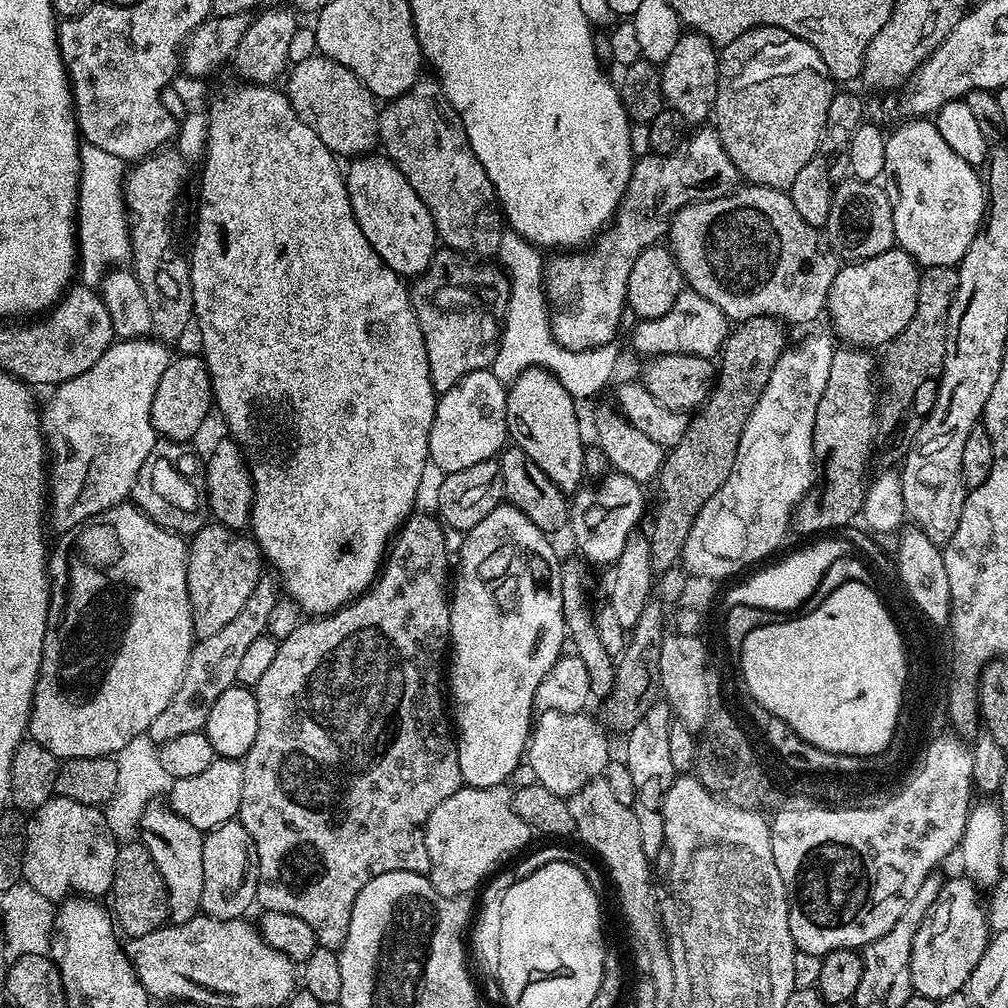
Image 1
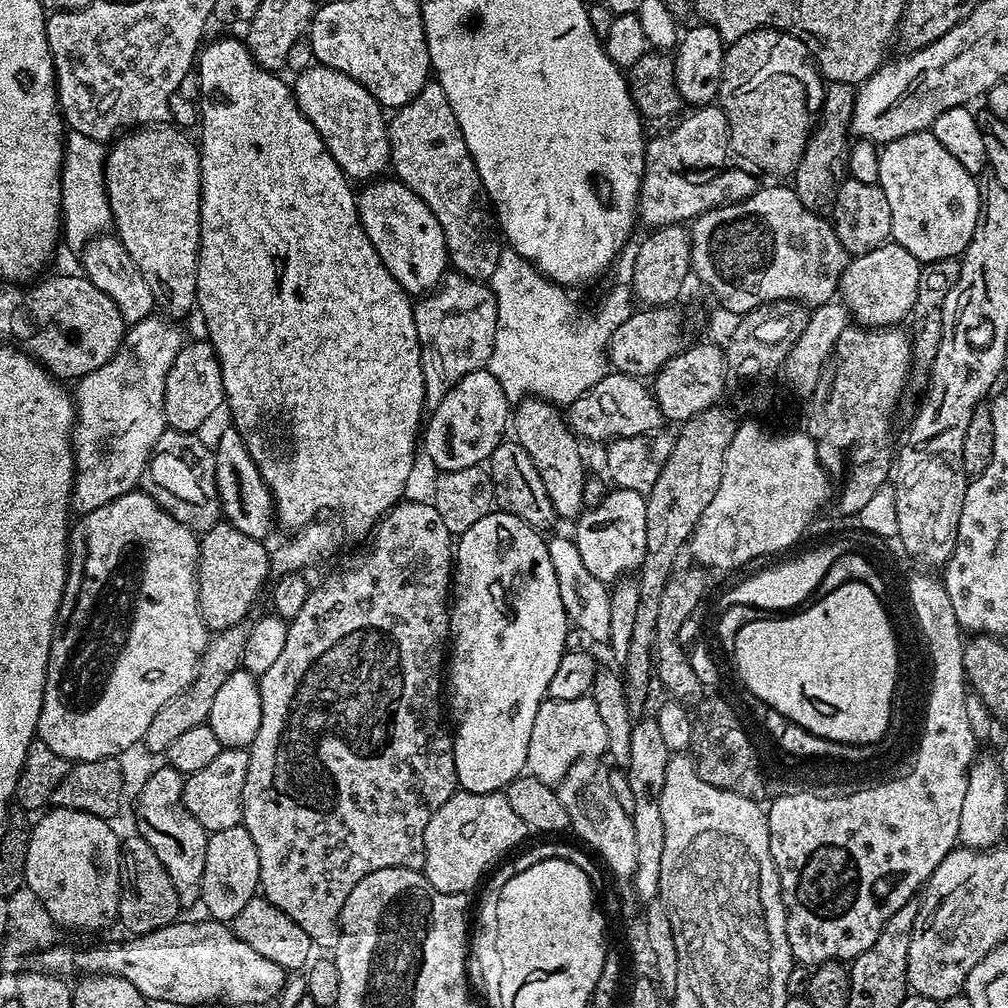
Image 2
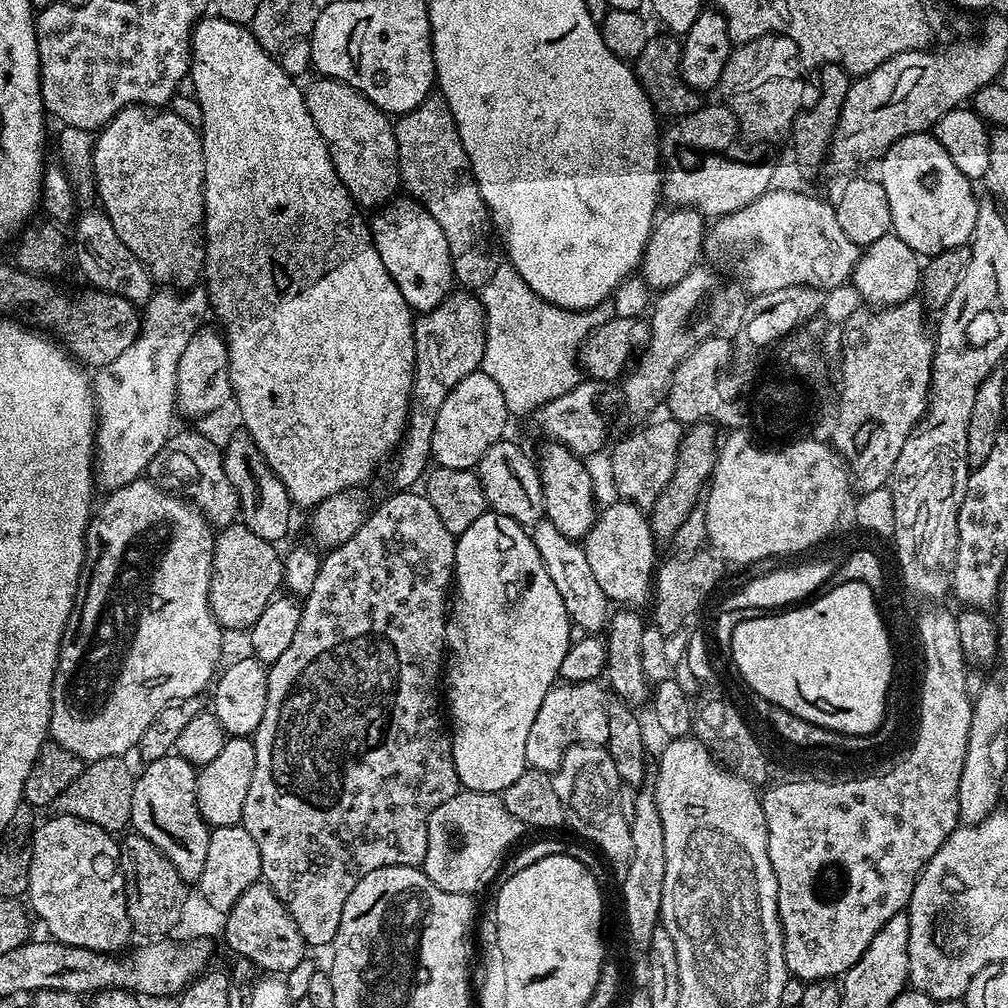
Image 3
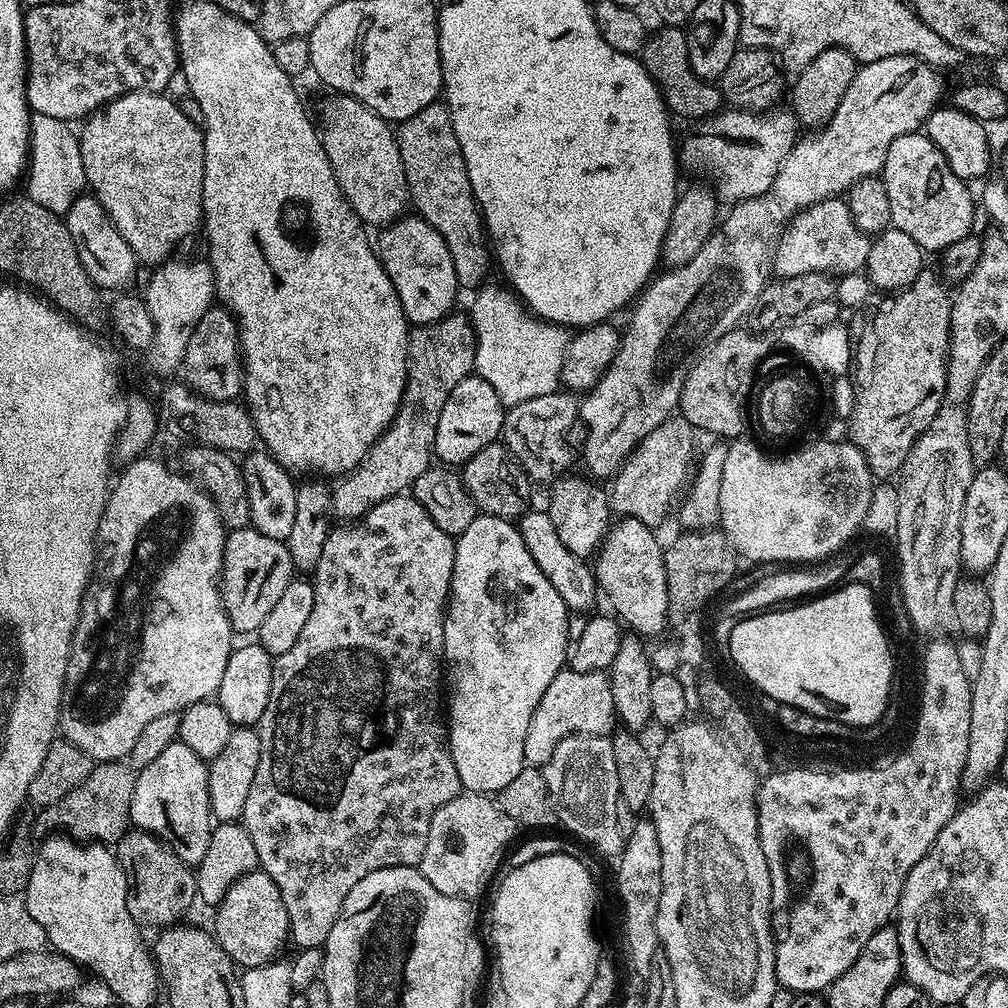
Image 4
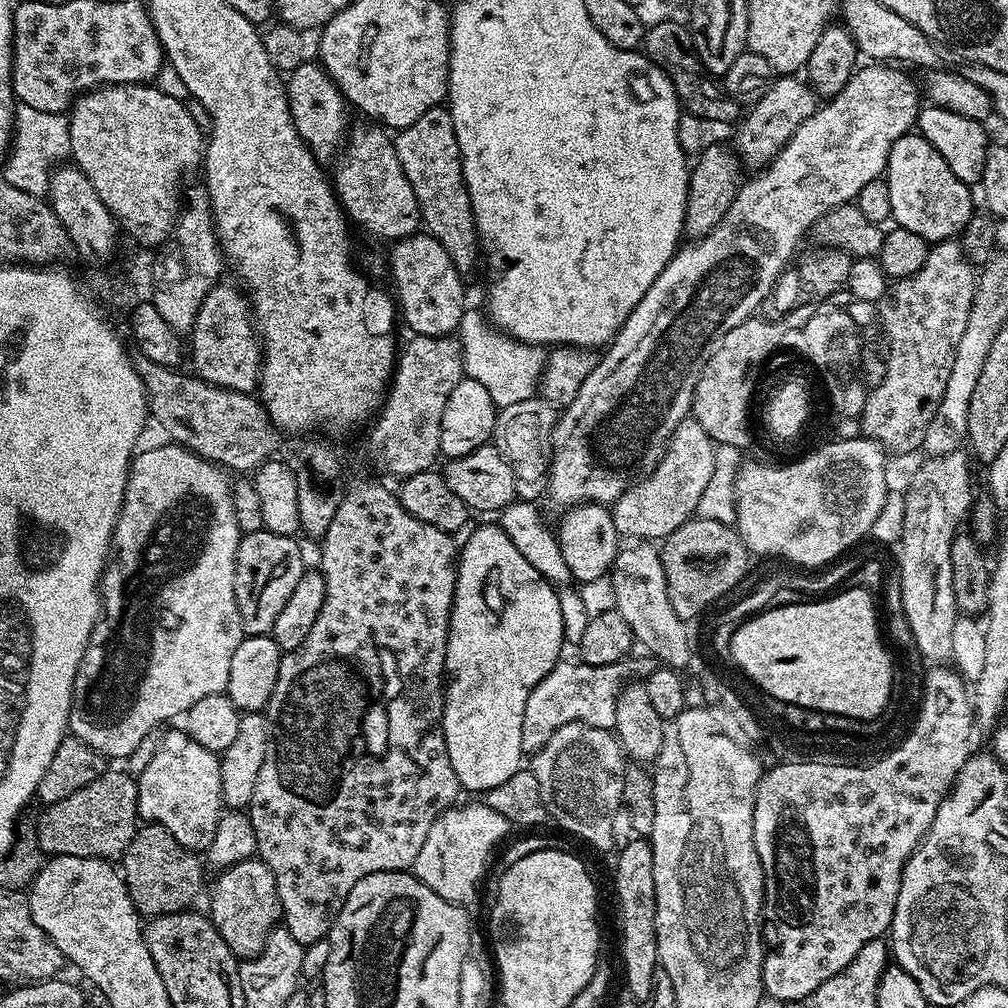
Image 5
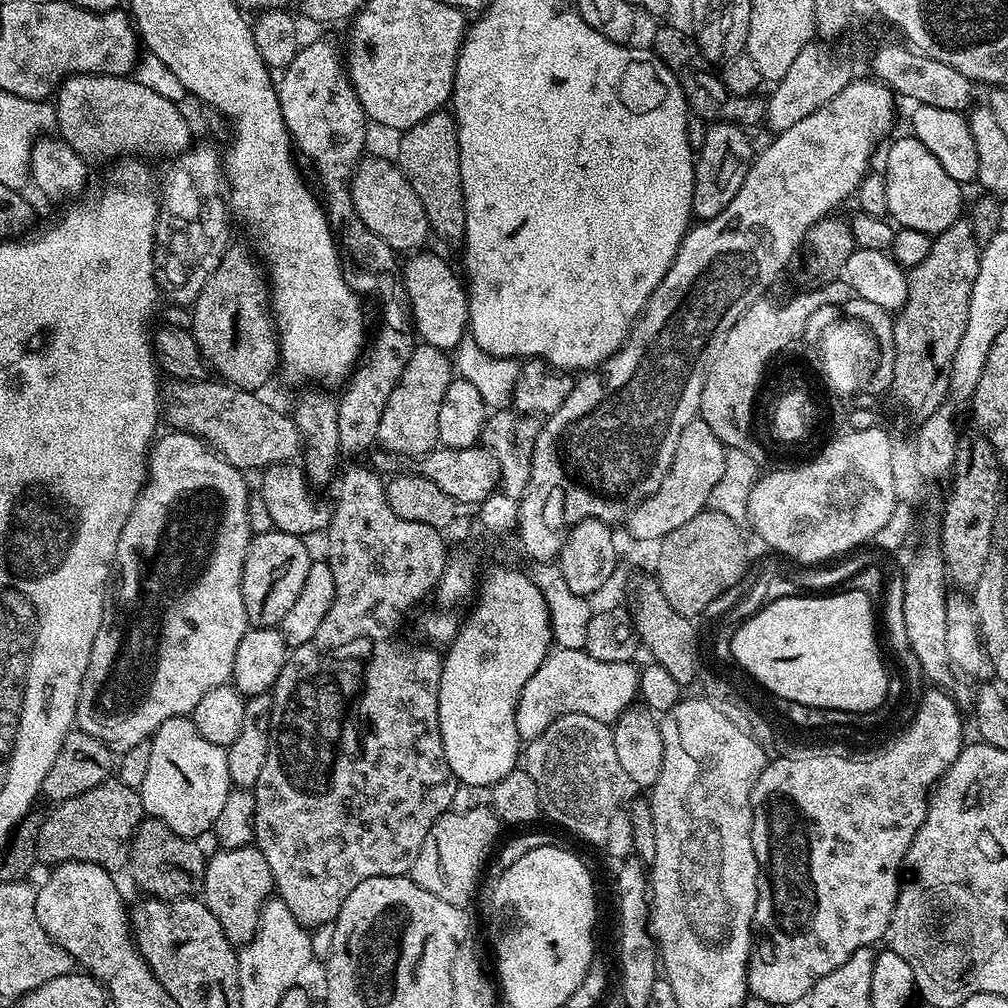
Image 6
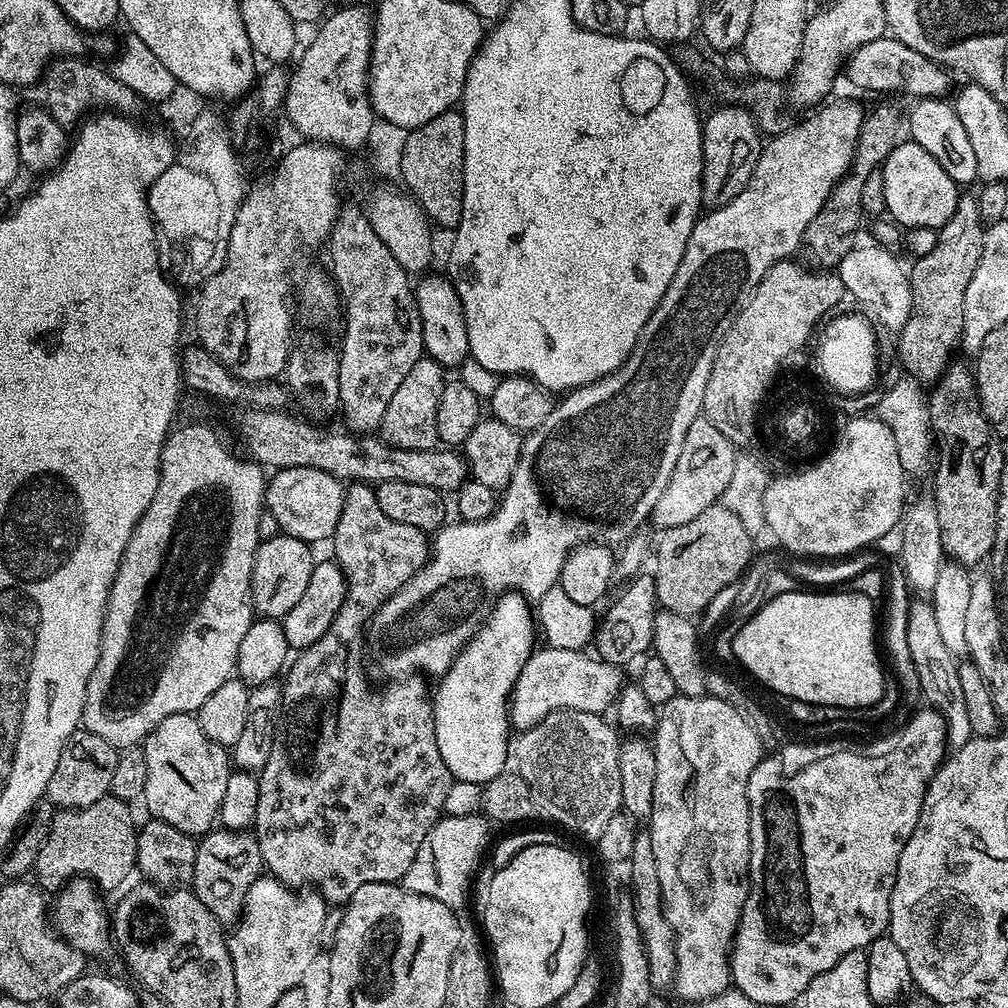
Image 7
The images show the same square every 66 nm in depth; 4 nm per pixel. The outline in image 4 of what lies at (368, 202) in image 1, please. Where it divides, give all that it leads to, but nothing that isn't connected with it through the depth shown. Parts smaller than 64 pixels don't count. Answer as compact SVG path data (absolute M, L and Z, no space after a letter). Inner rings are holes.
M405 214L393 224L381 227L379 232L380 237L375 237L374 240L374 251L379 256L380 265L386 270L390 282L394 282L394 290L402 302L404 317L409 325L437 324L442 317L449 315L455 309L452 307L456 304L456 292L458 293L454 258L450 258L450 250L442 234L438 234L438 230L434 230L434 226L430 226L430 222L426 222L419 214Z

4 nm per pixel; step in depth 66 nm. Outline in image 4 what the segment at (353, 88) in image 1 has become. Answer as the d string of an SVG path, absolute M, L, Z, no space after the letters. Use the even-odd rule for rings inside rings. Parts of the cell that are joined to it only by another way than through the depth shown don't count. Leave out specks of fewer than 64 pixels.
M332 94L329 97L324 104L322 139L342 194L365 225L393 224L405 215L410 204L408 179L393 125L352 96Z

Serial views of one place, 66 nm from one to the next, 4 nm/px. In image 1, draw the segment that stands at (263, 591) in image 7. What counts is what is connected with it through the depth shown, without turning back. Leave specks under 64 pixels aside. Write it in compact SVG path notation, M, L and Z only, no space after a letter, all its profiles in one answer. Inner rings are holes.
M215 522L205 524L188 544L186 586L190 594L192 630L197 637L218 634L242 610L264 567L260 548L249 535Z

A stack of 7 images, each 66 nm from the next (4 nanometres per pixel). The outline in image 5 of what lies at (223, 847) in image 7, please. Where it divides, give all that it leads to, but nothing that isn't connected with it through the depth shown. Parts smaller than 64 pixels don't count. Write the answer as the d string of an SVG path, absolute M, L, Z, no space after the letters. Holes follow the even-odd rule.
M253 858L223 869L217 876L220 877L210 894L208 917L218 934L222 934L222 942L230 946L237 958L257 956L266 946L266 938L277 927L282 916L274 874L263 860Z

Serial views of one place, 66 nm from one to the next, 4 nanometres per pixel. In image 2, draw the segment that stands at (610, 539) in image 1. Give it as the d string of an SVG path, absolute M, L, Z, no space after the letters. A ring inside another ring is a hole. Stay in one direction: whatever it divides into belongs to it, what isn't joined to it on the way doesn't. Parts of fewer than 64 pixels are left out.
M613 487L609 496L604 496L596 505L585 507L575 521L576 533L574 539L578 546L578 555L594 578L598 578L604 584L612 586L621 578L635 573L646 554L646 496L645 493Z

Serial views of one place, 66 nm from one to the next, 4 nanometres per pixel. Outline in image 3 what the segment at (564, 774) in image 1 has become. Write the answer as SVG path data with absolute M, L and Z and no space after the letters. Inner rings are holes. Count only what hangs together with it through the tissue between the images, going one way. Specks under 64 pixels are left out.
M595 680L577 684L560 682L551 688L546 698L542 698L542 706L538 706L538 718L534 718L534 726L530 726L530 734L526 737L528 767L553 773L562 762L566 750L572 745L607 745L608 700L605 689L600 689L600 686Z

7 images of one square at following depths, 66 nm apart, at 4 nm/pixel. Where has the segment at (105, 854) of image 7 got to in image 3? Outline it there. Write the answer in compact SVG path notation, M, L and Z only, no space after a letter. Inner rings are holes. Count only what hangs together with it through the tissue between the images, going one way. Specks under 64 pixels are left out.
M123 756L93 760L85 763L82 774L78 774L78 778L74 778L74 782L62 790L54 808L59 815L82 818L116 834L119 833L119 828L129 827L135 785L134 773L126 766Z

